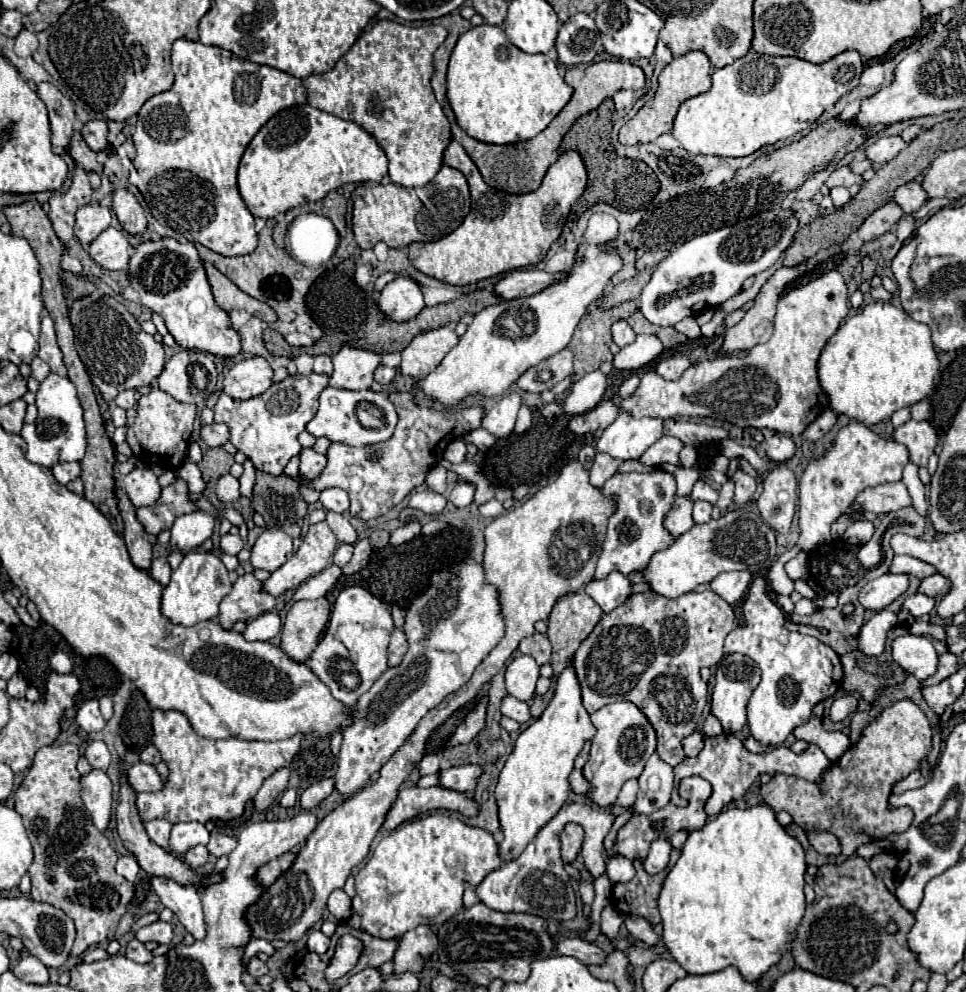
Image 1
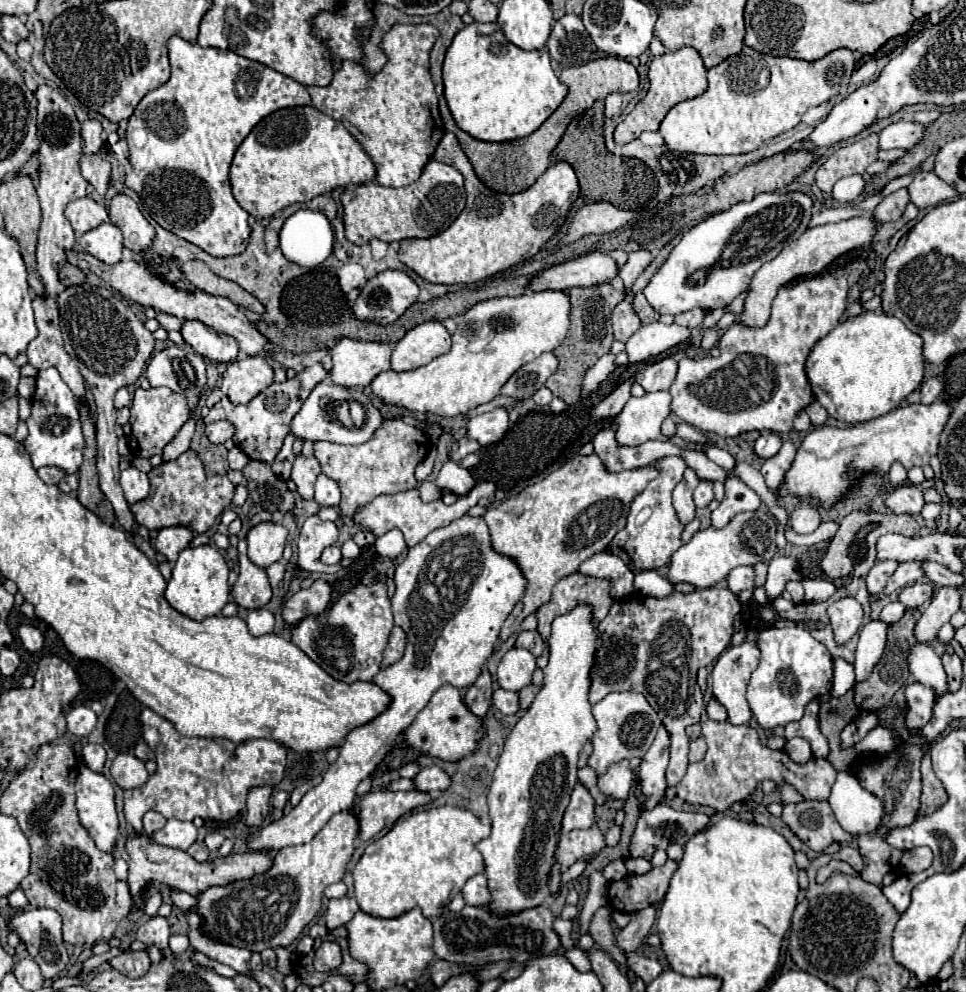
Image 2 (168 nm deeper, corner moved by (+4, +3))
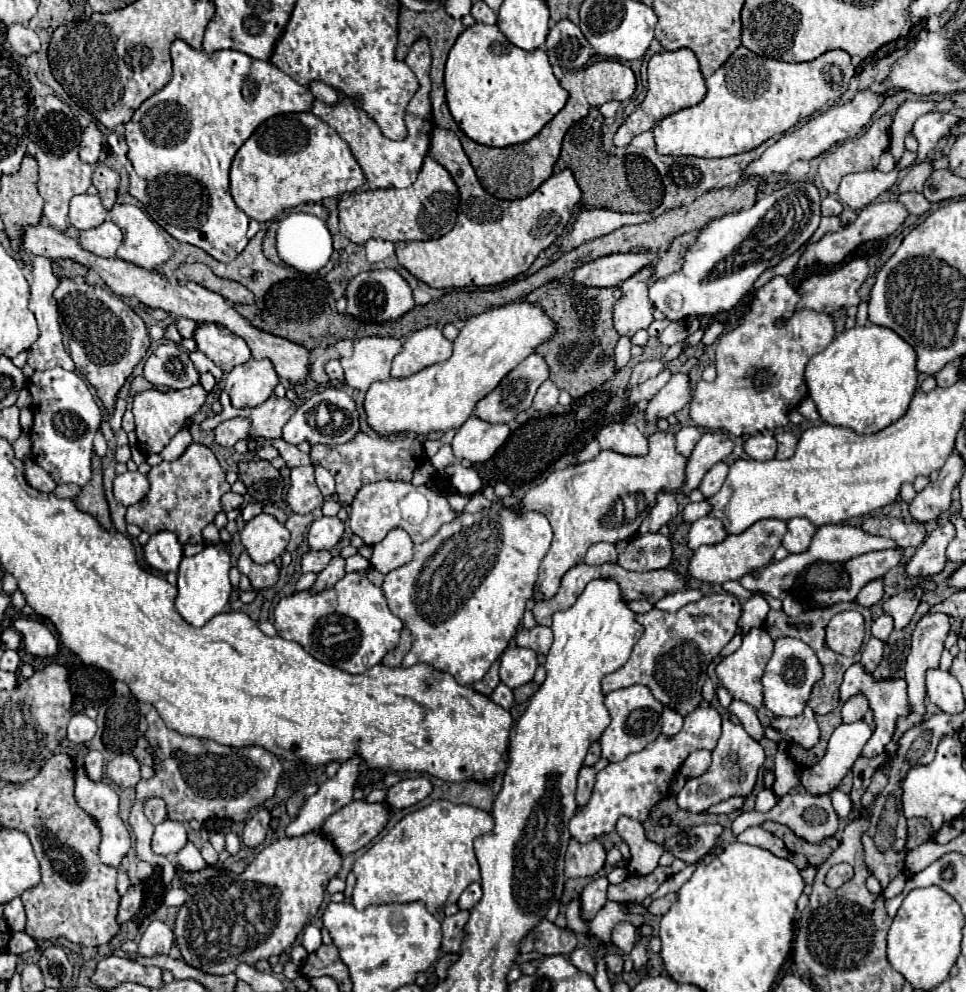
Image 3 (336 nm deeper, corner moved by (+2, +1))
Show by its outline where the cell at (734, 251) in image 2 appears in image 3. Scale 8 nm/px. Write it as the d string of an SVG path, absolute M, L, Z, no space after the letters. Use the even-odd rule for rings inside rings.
M795 181L757 201L751 209L711 221L689 247L683 269L649 287L651 303L669 321L735 309L763 271L793 255L815 233L821 219L819 207L819 187L811 181Z

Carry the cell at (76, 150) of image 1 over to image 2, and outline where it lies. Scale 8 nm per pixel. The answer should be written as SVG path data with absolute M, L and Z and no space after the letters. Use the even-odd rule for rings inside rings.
M95 153L95 155L81 155L79 167L81 167L83 177L95 187L99 197L103 197L105 191L107 191L107 185L109 185L109 175L111 175L109 161L105 157L101 157L99 153Z

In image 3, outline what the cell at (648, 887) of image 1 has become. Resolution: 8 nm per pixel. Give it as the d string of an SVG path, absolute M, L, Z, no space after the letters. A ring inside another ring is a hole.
M661 865L649 875L629 875L623 883L609 885L607 899L617 901L617 903L623 903L623 901L641 903L659 889L659 885L667 879L667 875L671 875L671 869L661 867Z

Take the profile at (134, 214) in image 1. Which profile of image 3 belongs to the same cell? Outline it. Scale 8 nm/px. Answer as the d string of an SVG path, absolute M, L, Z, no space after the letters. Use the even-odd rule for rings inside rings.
M115 205L111 209L113 223L123 231L123 243L117 257L143 269L157 269L173 257L173 249L163 237L163 229L135 205Z

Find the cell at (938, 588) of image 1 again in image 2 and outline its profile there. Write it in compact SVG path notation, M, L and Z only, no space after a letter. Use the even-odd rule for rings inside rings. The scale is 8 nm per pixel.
M913 583L911 587L903 587L903 591L899 593L899 601L907 607L907 609L917 609L921 607L925 601L929 601L935 595L933 585L931 583Z

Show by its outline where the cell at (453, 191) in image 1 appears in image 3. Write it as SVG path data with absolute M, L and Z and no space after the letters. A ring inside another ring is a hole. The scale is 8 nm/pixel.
M425 157L419 179L407 189L375 189L343 197L339 201L339 229L353 243L363 245L367 239L387 241L425 241L439 239L453 229L457 219L459 191L435 159Z

